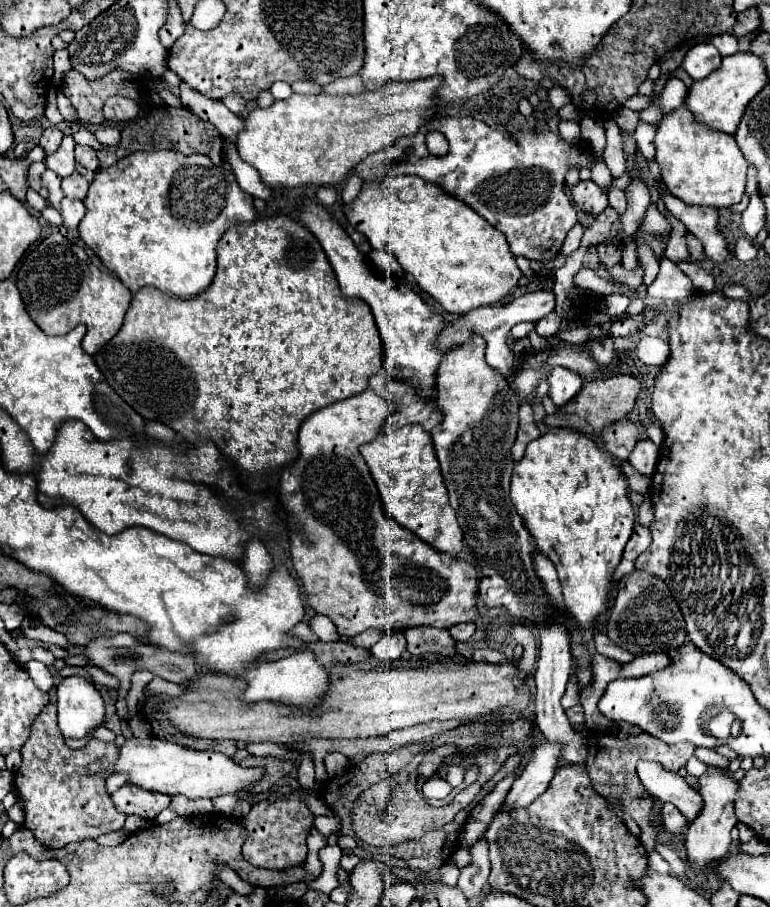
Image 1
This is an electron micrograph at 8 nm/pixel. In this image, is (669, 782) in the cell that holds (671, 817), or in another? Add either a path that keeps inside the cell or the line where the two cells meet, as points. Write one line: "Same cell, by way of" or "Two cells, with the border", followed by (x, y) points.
Two cells, with the border (661, 804), (663, 802), (673, 803), (681, 812)

